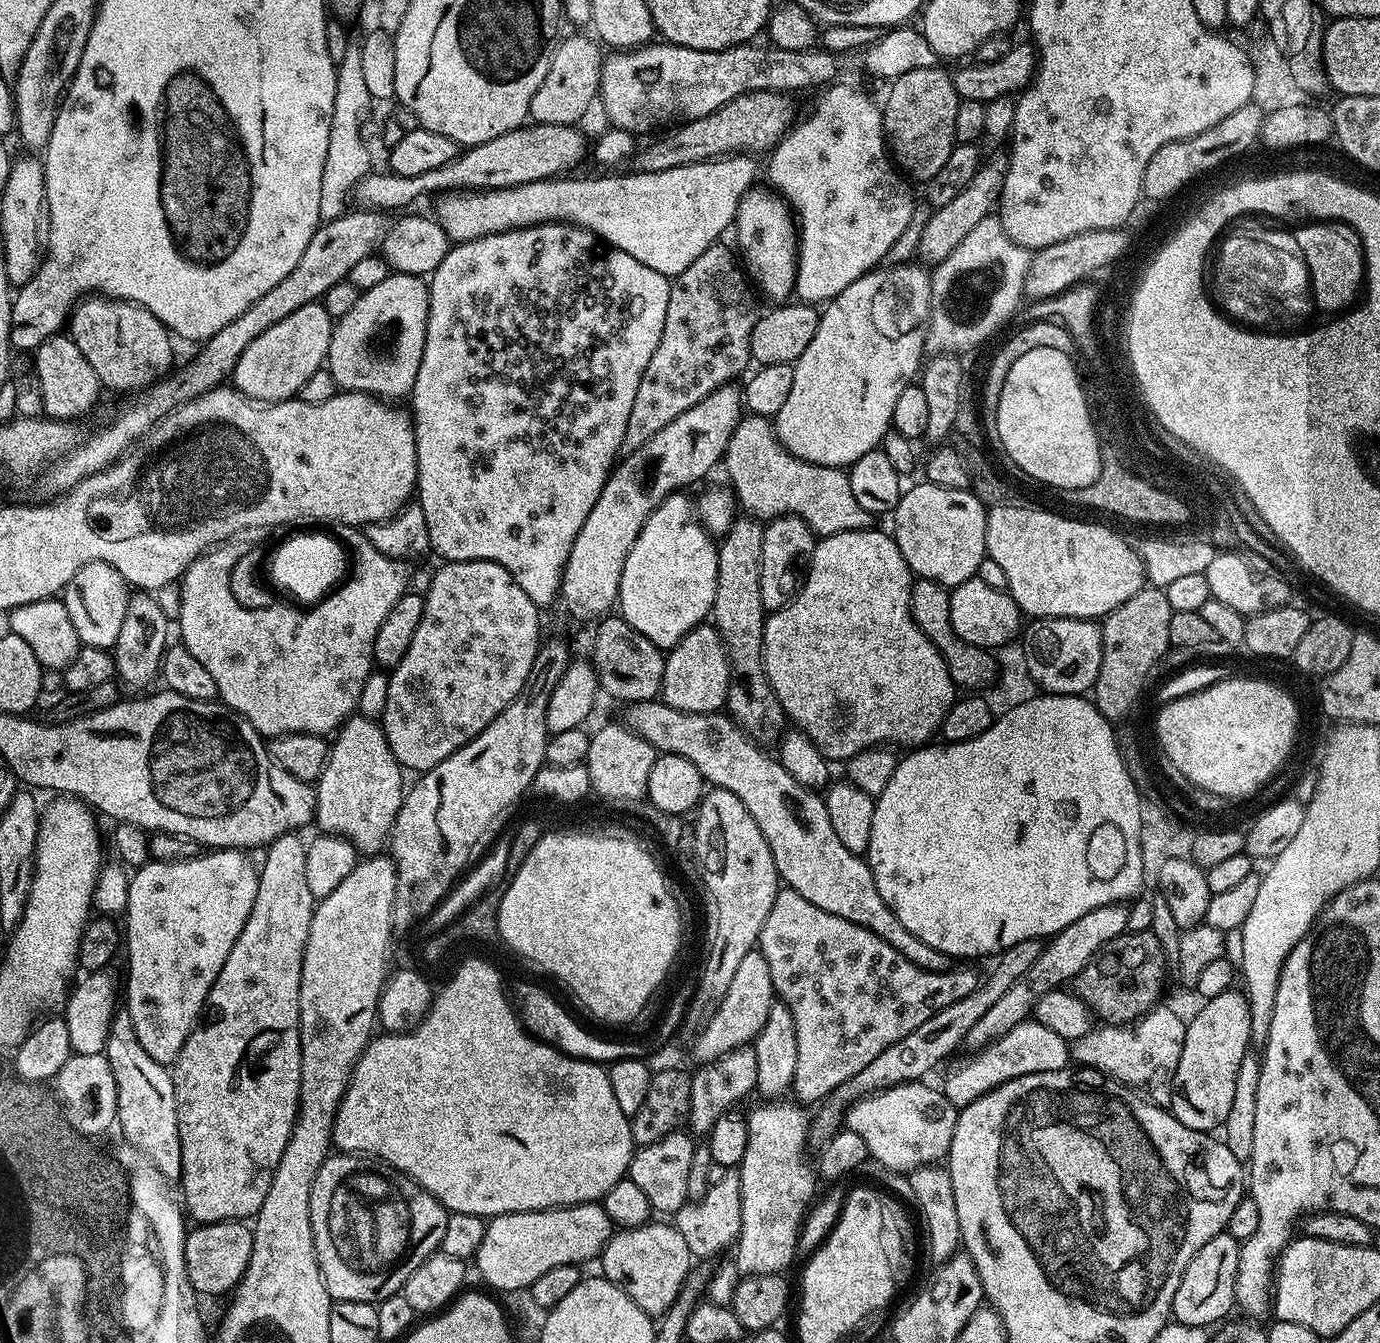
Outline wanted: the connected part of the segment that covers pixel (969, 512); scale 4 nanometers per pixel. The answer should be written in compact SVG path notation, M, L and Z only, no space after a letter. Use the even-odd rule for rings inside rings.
M919 483L901 495L891 517L891 531L902 558L906 558L909 568L919 579L933 580L951 590L973 579L986 557L986 506L968 488L954 490Z

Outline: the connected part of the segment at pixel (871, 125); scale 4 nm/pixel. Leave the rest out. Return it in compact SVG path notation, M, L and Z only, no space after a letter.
M833 82L819 93L820 96L812 104L812 109L805 114L804 117L797 119L792 127L788 129L788 133L772 149L768 160L768 180L773 189L791 207L794 213L795 223L798 225L798 251L796 254L796 280L794 296L797 301L813 306L823 305L825 302L835 298L838 294L842 294L842 290L846 290L846 286L850 286L850 282L854 282L860 276L865 276L867 272L871 272L887 257L890 246L894 246L894 242L902 235L902 230L906 230L906 226L910 226L910 218L912 212L918 206L917 201L912 201L913 185L902 175L899 167L894 163L888 146L888 141L884 134L884 114L879 103L876 104L863 92L860 88L855 88L852 84L840 84L841 82Z

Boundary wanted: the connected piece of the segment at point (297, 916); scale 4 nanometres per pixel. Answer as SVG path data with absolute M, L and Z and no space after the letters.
M295 831L280 836L267 845L263 853L264 865L259 865L258 894L254 894L254 910L250 910L250 918L246 918L246 926L242 926L242 934L238 934L238 942L234 942L234 950L226 958L226 966L218 970L218 978L214 978L214 986L204 1001L202 1019L186 1038L178 1058L171 1065L170 1071L174 1082L176 1109L178 1110L178 1134L180 1135L180 1179L182 1200L186 1205L189 1217L193 1216L200 1224L213 1224L218 1220L247 1221L260 1211L262 1202L266 1202L266 1194L270 1190L272 1176L276 1172L278 1162L282 1158L282 1150L290 1142L292 1125L296 1123L296 1113L300 1110L300 1015L298 1014L298 994L302 982L302 958L306 950L306 938L310 934L310 922L318 903L310 894L310 885L306 883L305 841L297 837Z

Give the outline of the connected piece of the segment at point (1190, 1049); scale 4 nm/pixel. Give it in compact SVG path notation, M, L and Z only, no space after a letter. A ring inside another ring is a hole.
M1231 988L1207 999L1204 1005L1194 1016L1187 1021L1185 1044L1179 1058L1178 1068L1173 1078L1169 1111L1178 1118L1184 1126L1199 1132L1212 1132L1221 1127L1230 1112L1236 1088L1236 1078L1242 1060L1248 1055L1252 1042L1250 1030L1250 1012L1247 996L1241 991Z

